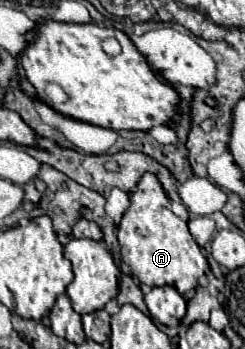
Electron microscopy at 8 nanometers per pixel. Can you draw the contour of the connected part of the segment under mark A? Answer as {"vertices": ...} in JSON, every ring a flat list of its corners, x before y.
{"vertices":[[144,174,130,194,130,208,118,226,118,242,122,262,130,266,132,276,152,288,170,284,180,294,186,294,198,286,208,268,202,248,190,236,186,222,170,210,170,200,154,174]]}

